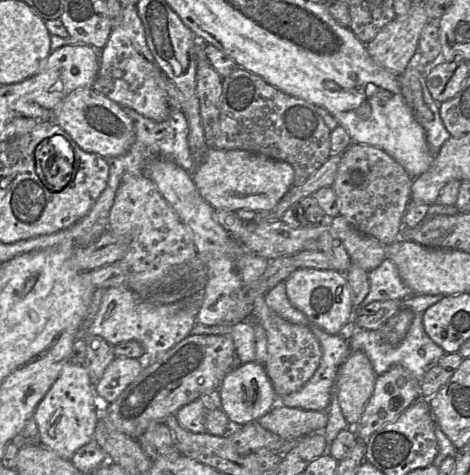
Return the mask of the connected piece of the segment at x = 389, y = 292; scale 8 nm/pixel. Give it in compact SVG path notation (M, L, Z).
M387 257L379 267L368 272L369 293L359 306L364 307L373 301L400 300L411 295L394 263Z

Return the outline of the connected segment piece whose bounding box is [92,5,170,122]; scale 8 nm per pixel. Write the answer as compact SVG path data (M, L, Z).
M136 5L122 7L121 21L113 28L99 54L99 71L92 85L94 91L151 120L163 122L168 118L170 105L163 89L164 74L149 50Z

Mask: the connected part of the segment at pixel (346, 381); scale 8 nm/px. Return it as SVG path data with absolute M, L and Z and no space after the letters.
M352 351L340 365L335 391L342 414L352 428L360 420L371 397L377 375L362 351Z

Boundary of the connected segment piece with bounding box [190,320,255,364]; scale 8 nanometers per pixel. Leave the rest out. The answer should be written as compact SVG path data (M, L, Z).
M250 320L234 325L206 326L195 323L190 335L202 334L231 337L235 347L235 355L240 359L241 364L255 362L255 334Z

